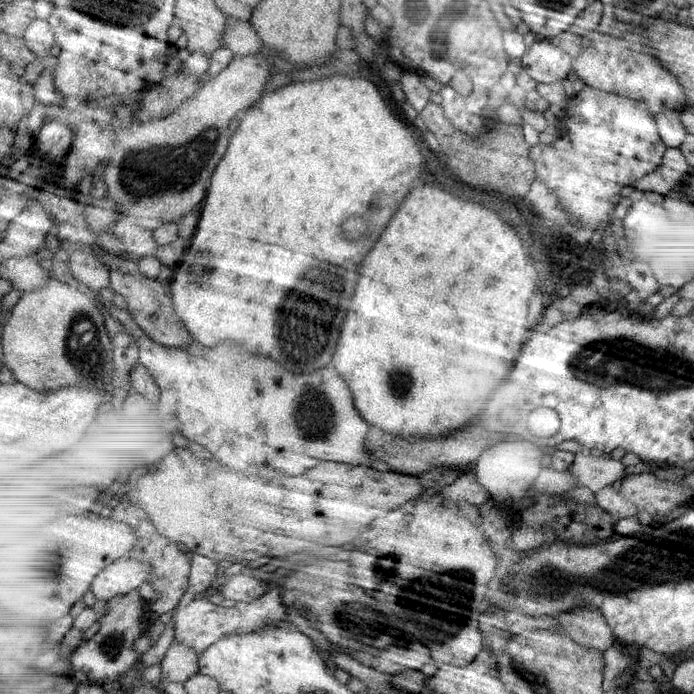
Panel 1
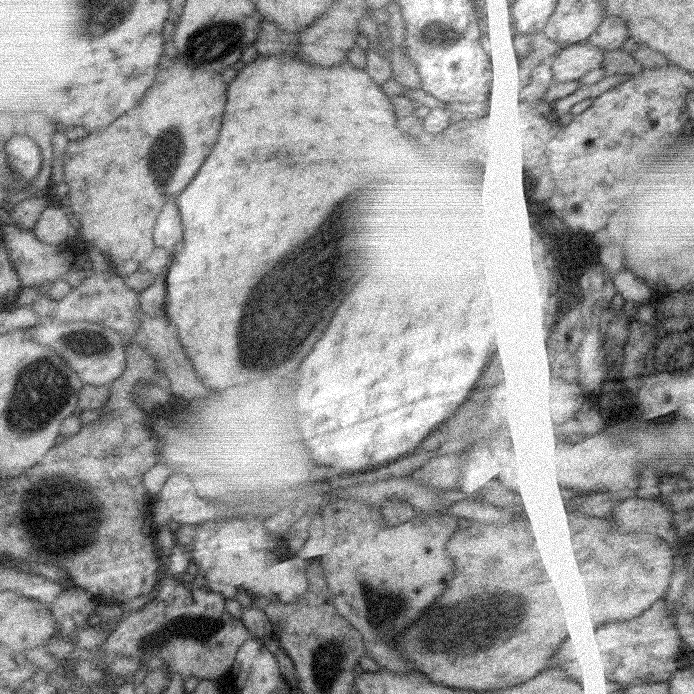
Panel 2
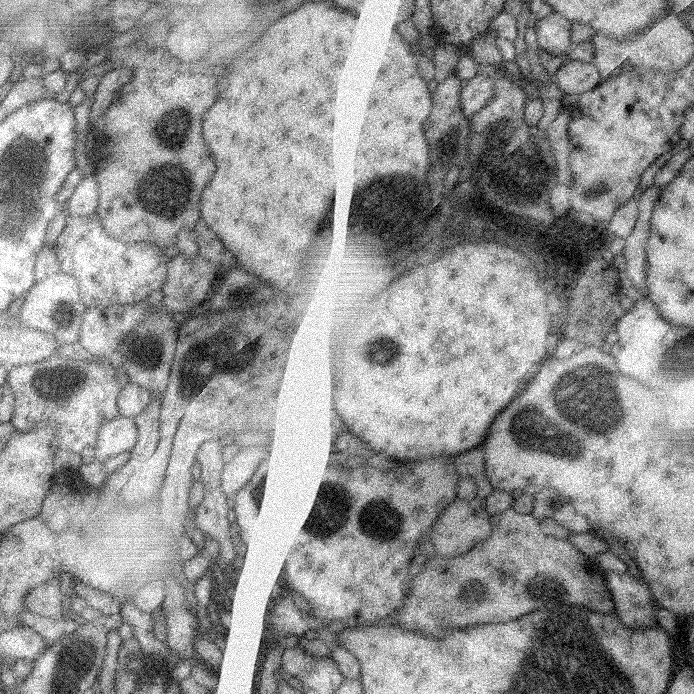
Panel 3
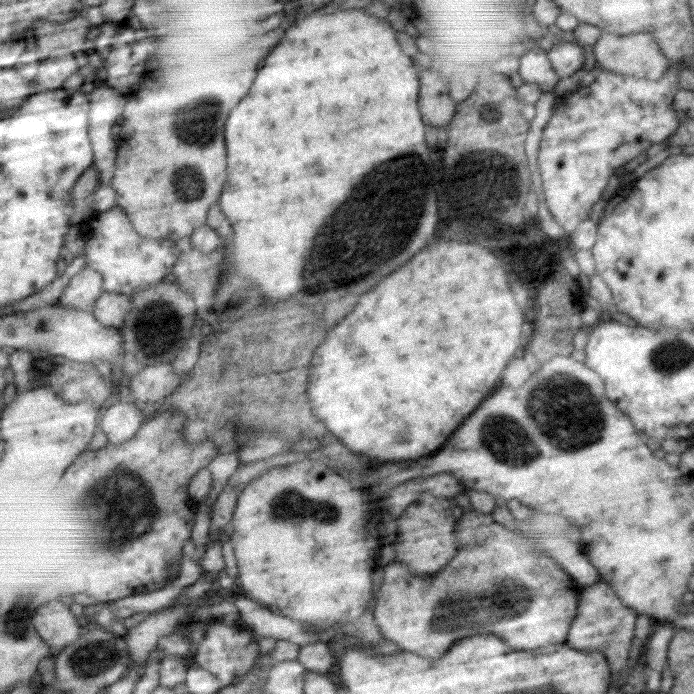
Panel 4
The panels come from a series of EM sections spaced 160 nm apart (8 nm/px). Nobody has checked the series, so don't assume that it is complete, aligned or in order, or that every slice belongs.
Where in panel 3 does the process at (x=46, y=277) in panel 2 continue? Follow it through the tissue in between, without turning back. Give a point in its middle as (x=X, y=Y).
(x=112, y=272)

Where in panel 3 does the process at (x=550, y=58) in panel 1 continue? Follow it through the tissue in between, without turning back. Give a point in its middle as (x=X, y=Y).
(x=577, y=77)

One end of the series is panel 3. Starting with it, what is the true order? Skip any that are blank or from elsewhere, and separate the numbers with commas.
3, 4, 2, 1

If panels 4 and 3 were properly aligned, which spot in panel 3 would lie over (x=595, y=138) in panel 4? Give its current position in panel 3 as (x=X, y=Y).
(x=627, y=132)

